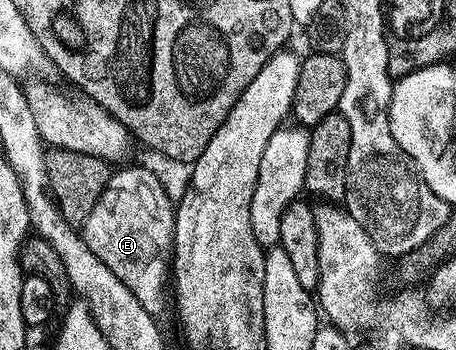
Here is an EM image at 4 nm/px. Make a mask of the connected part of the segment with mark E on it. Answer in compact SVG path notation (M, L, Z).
M129 166L126 170L114 169L109 176L107 188L99 196L95 208L91 208L91 216L87 216L83 227L83 237L87 248L127 284L131 296L147 308L147 312L154 316L160 315L167 298L167 263L173 257L173 216L175 213L174 199L169 199L165 186L157 182L157 178L149 170L141 166Z

